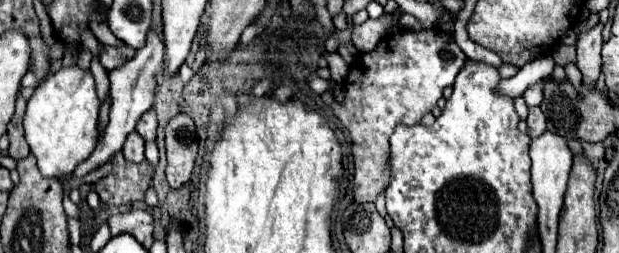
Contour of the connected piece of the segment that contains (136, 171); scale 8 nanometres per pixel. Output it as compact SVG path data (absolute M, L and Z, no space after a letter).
M120 152L118 156L112 156L112 160L116 164L114 174L94 184L100 200L110 206L144 200L144 192L148 190L148 184L154 176L154 168L146 160L142 164L130 164Z

